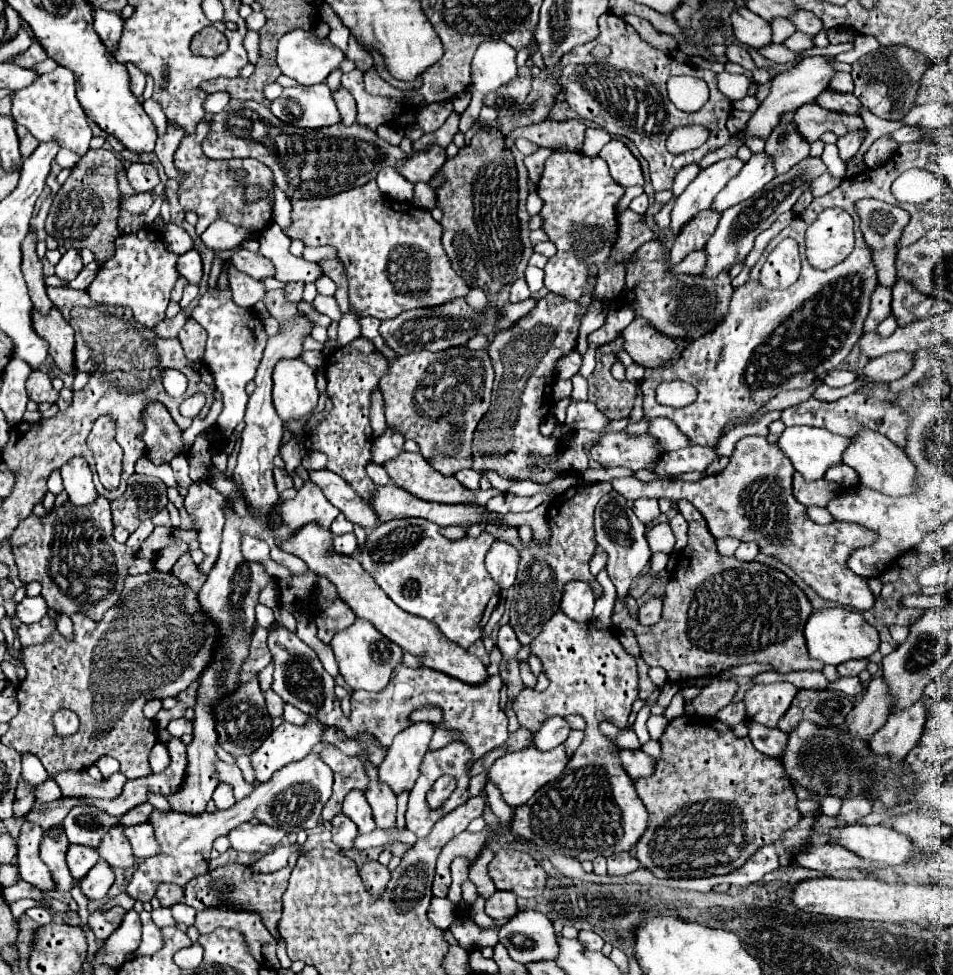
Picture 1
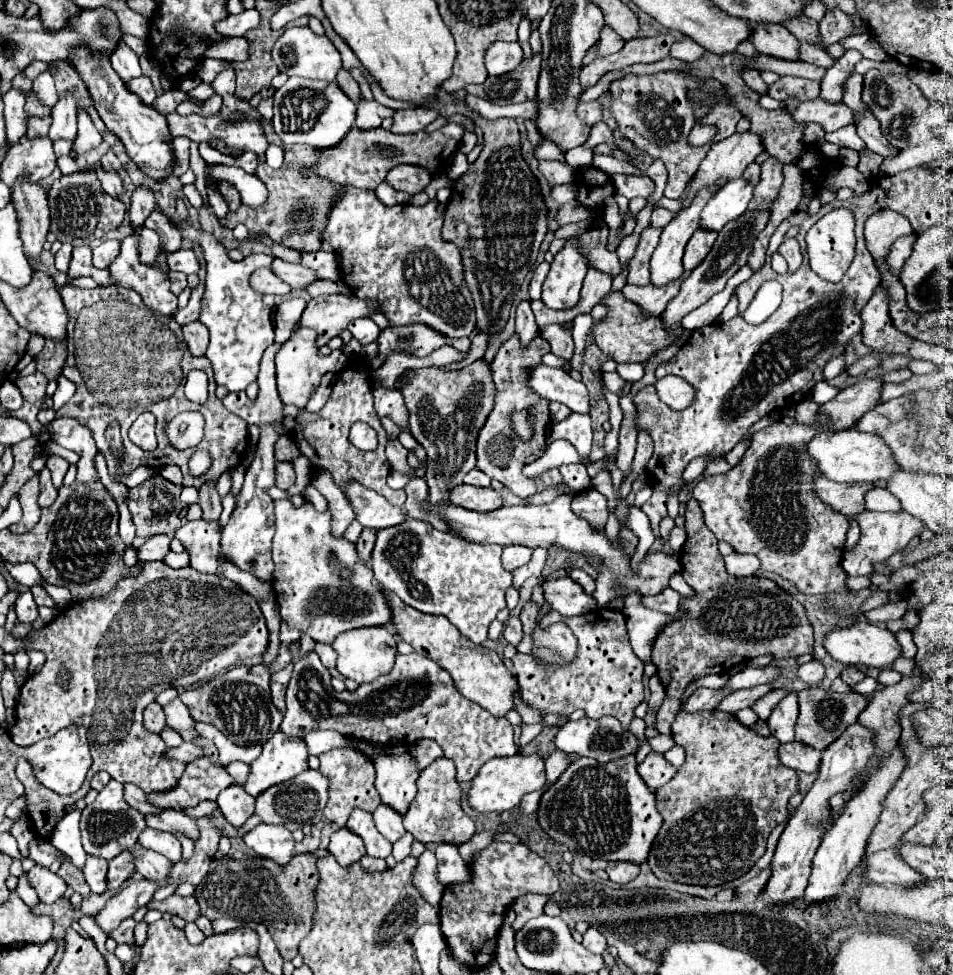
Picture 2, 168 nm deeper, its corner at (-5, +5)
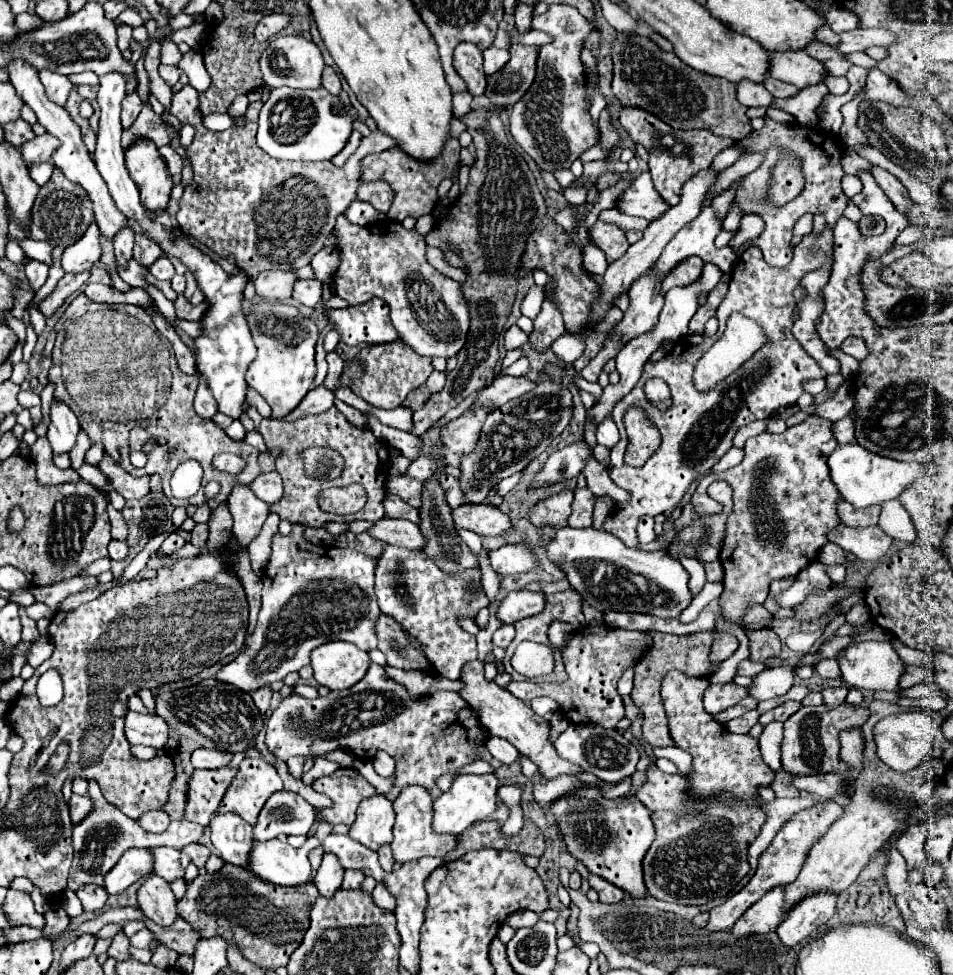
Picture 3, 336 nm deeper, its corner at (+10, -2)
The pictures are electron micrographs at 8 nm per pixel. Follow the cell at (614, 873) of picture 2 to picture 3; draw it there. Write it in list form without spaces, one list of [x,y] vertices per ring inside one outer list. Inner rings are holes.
[[[588,875],[588,883],[594,891],[598,891],[600,901],[602,903],[618,903],[624,899],[624,891],[620,891],[620,887],[614,887],[612,883],[608,883],[606,879],[600,879],[598,875]]]

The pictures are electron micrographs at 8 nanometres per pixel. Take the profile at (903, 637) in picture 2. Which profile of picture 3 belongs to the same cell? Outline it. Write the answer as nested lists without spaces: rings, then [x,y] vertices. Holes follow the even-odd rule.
[[[906,667],[906,671],[904,671],[904,679],[900,681],[902,689],[910,689],[910,687],[920,685],[920,683],[934,683],[932,669],[922,669],[922,667]]]

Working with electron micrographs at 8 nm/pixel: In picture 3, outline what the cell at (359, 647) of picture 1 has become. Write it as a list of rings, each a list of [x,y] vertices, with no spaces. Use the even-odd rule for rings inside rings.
[[[330,641],[310,655],[314,679],[328,689],[350,689],[368,671],[370,659],[366,651],[346,641]]]

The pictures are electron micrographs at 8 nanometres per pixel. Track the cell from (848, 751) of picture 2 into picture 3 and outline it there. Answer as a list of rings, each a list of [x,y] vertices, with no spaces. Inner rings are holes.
[[[776,887],[770,895],[764,895],[760,903],[754,903],[730,929],[736,939],[748,935],[764,935],[776,931],[782,921],[782,905],[784,905],[784,887]]]

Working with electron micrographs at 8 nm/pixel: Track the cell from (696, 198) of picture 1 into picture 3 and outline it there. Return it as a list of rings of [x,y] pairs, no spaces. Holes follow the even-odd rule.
[[[652,269],[642,275],[630,289],[630,307],[624,313],[624,319],[610,331],[612,335],[620,335],[620,343],[628,343],[634,337],[640,337],[658,323],[658,315],[662,311],[664,299],[660,297],[660,287],[652,283]]]

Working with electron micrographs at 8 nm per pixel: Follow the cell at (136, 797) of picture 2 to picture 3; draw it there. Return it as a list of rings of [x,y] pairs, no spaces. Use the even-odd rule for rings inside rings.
[[[160,809],[160,811],[148,811],[144,813],[140,819],[138,819],[138,825],[148,831],[148,833],[164,833],[170,825],[166,813]]]

